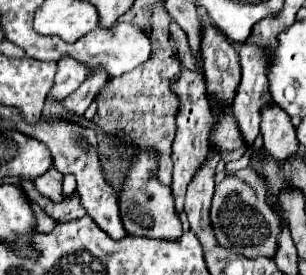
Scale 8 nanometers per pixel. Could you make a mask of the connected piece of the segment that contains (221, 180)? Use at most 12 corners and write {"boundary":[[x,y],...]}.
{"boundary":[[216,174],[210,220],[224,248],[272,258],[280,214],[244,180]]}

